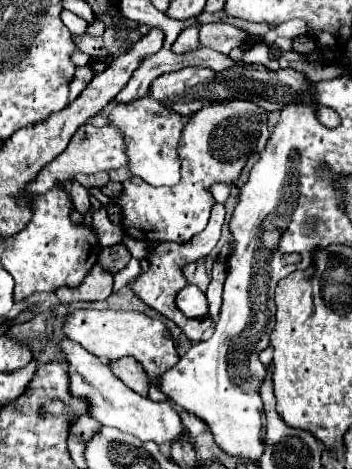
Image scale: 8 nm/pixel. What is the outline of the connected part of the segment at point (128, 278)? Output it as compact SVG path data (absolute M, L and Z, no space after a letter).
M132 258L124 270L120 270L118 274L114 274L114 292L118 292L118 290L120 290L122 286L126 286L128 282L132 282L140 272L142 272L142 270L140 270L140 262Z

